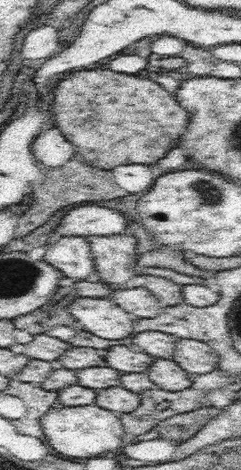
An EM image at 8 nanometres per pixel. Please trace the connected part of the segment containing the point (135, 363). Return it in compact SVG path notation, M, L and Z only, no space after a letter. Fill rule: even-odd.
M122 345L104 350L102 356L106 360L106 365L122 373L147 372L156 360L146 352Z

